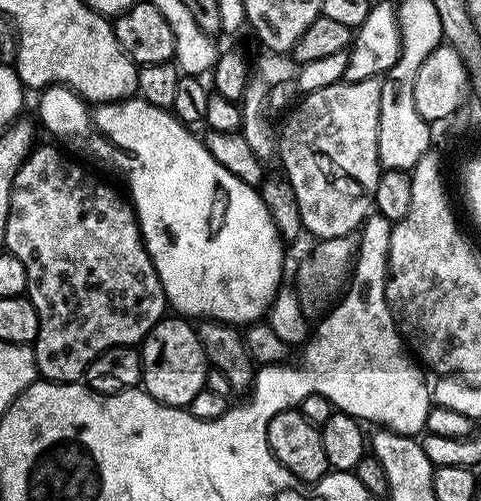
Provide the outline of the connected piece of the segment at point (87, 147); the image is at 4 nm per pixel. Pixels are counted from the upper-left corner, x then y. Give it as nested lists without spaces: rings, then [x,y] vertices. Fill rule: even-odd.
[[[50,86],[44,89],[44,91],[40,93],[40,96],[41,96],[41,101],[39,101],[37,104],[38,117],[36,116],[36,119],[39,121],[39,124],[40,124],[39,119],[41,119],[42,126],[45,127],[46,130],[49,131],[51,135],[58,136],[58,138],[61,139],[62,142],[65,143],[66,146],[70,148],[70,150],[68,149],[70,153],[78,152],[78,154],[77,153],[73,153],[73,154],[76,154],[78,157],[80,157],[82,161],[94,160],[94,162],[97,163],[99,167],[106,168],[106,170],[109,172],[118,172],[118,174],[121,175],[123,179],[125,179],[125,184],[127,187],[129,187],[129,192],[127,191],[128,199],[132,203],[133,211],[136,212],[137,214],[137,226],[141,230],[141,240],[145,244],[145,248],[149,252],[149,257],[151,258],[151,262],[155,266],[155,270],[157,271],[157,277],[159,278],[159,282],[161,283],[161,285],[163,286],[163,290],[165,291],[165,298],[166,298],[168,307],[172,309],[172,311],[173,311],[173,308],[175,311],[177,311],[174,313],[180,314],[182,317],[185,317],[185,318],[194,318],[193,316],[201,316],[197,318],[200,318],[202,321],[219,320],[221,321],[222,324],[232,324],[234,326],[248,326],[254,322],[260,321],[262,317],[264,317],[266,313],[268,313],[270,309],[270,304],[273,301],[275,294],[277,294],[279,290],[279,285],[281,284],[279,283],[281,280],[281,263],[283,263],[285,260],[285,252],[283,249],[281,249],[281,246],[283,246],[282,239],[279,237],[278,232],[275,228],[275,225],[273,225],[272,221],[269,219],[267,215],[261,214],[260,215],[261,217],[259,217],[258,220],[254,222],[254,224],[252,224],[252,222],[249,221],[249,219],[251,219],[253,216],[253,202],[255,204],[254,185],[245,184],[241,180],[237,179],[236,176],[232,176],[232,174],[230,174],[224,168],[224,166],[222,166],[219,162],[215,162],[215,158],[205,148],[204,139],[202,139],[200,135],[192,136],[192,134],[189,133],[192,131],[190,131],[190,129],[186,127],[186,125],[182,124],[181,121],[178,120],[177,117],[173,115],[172,111],[166,110],[164,108],[160,108],[159,106],[151,106],[150,104],[147,103],[147,101],[140,98],[130,98],[127,100],[122,100],[116,104],[99,104],[99,105],[96,105],[96,107],[94,107],[94,105],[90,104],[89,101],[84,100],[82,96],[78,96],[77,93],[72,92],[70,88],[67,88],[64,86]]]

